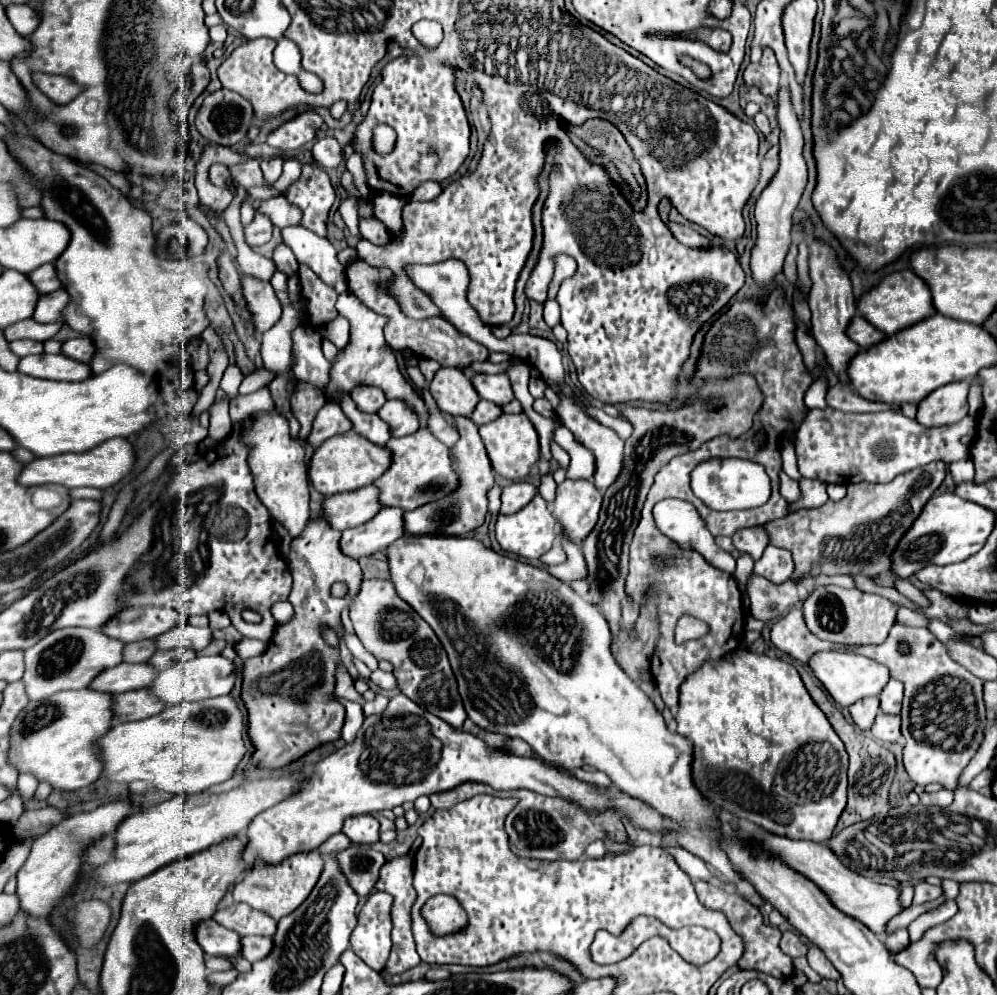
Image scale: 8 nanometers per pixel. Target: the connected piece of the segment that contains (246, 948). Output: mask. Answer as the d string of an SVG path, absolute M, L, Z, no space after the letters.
M244 937L242 939L242 955L254 963L260 961L264 957L268 957L268 953L272 951L272 937Z

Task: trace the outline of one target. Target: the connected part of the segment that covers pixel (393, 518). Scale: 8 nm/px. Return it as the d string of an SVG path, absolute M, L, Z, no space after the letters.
M384 507L372 521L352 527L342 533L340 549L352 559L384 551L390 543L404 535L404 511L398 507Z

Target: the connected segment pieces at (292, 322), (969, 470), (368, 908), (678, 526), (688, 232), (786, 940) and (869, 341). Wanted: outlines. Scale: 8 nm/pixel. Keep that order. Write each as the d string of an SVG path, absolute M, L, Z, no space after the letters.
M276 271L270 283L280 299L282 317L272 329L268 329L262 335L262 359L266 369L272 369L276 373L286 373L290 371L288 359L292 351L292 331L300 325L300 321L298 321L296 309L292 309L292 299L288 297L286 275L282 271Z
M966 457L964 461L956 461L948 467L952 479L954 479L954 485L960 485L960 483L966 483L966 481L972 481L974 479L974 465L970 461L970 457Z
M374 891L358 913L358 925L352 931L350 947L369 967L377 972L385 968L390 953L392 931L392 895Z
M680 499L660 501L654 505L654 521L658 529L678 545L694 547L704 559L726 573L734 573L736 559L714 543L714 537L704 529L704 521L696 509Z
M666 221L668 229L672 231L672 235L686 247L708 247L710 245L710 239L700 235L698 231L694 231L692 227L686 227L686 225L680 225L680 223L674 223L674 221Z
M786 931L786 933L782 935L780 949L782 949L786 955L790 955L792 959L794 959L794 957L802 957L802 955L806 955L806 951L808 951L806 943L804 943L804 941L800 939L800 935L794 933L794 931Z
M856 315L848 327L848 337L852 341L856 341L860 347L868 349L880 341L884 341L886 333L882 333L880 329L876 329L874 325L870 325L862 315Z

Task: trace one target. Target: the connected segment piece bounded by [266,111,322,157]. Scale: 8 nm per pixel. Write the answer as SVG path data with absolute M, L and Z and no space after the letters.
M306 111L298 117L294 117L292 121L284 123L282 127L278 127L274 133L270 133L266 143L272 149L276 149L280 157L286 157L288 153L296 151L304 143L312 141L320 127L322 127L322 119L316 113Z

